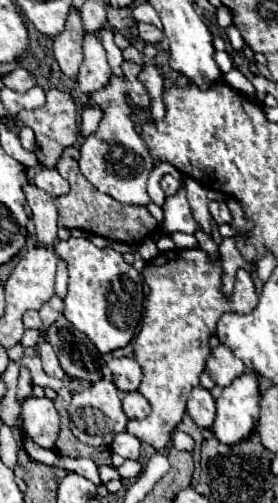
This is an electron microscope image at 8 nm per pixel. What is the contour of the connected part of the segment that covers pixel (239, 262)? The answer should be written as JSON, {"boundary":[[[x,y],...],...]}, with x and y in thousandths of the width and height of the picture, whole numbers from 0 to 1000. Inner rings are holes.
{"boundary":[[[806,473],[791,485],[791,513],[799,513],[799,584],[813,592],[835,588],[842,581],[842,553],[849,553],[849,537],[878,533],[899,537],[914,533],[914,525],[892,525],[863,501],[842,489],[842,473]]]}

